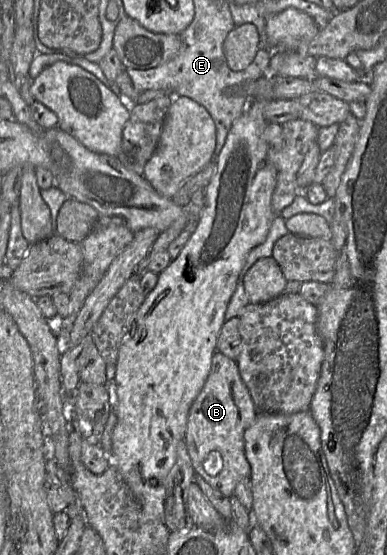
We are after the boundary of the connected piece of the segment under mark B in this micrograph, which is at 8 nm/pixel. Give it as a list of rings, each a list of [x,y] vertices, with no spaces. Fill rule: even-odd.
[[[216,351],[204,387],[190,407],[185,442],[196,474],[228,498],[234,496],[235,488],[242,479],[251,476],[251,466],[245,453],[244,434],[256,417],[256,407],[240,375],[237,362]]]

